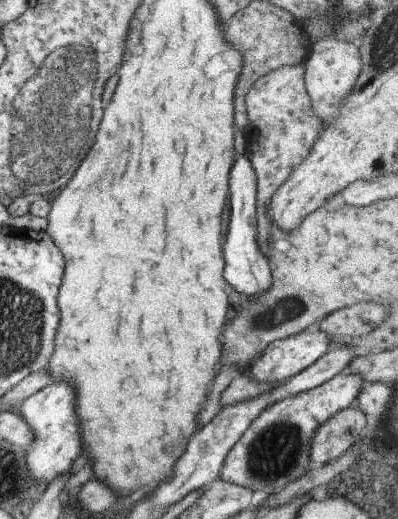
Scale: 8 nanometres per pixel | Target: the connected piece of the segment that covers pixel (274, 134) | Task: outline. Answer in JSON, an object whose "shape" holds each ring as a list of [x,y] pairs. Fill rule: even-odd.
{"shape":[[[304,62],[293,65],[276,63],[274,70],[257,78],[244,95],[247,123],[242,133],[245,138],[245,152],[252,163],[257,184],[255,239],[264,258],[270,234],[267,203],[272,193],[288,178],[291,170],[308,156],[309,150],[325,127],[311,109],[303,81],[304,69]]]}

